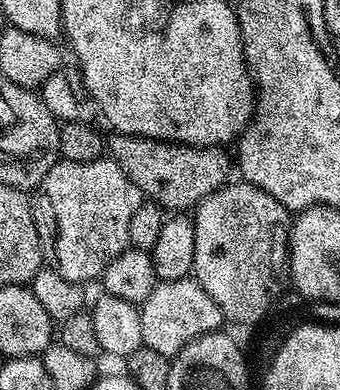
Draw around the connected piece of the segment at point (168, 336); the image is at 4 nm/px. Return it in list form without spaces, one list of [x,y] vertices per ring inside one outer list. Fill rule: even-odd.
[[[182,277],[176,281],[156,280],[149,299],[145,299],[145,303],[139,306],[139,314],[144,346],[169,359],[176,357],[186,345],[193,343],[193,339],[222,330],[225,325],[221,307],[217,307],[217,303],[213,303],[213,299],[200,287],[199,282],[191,277]]]

